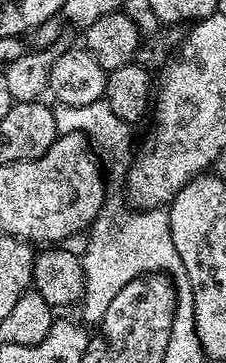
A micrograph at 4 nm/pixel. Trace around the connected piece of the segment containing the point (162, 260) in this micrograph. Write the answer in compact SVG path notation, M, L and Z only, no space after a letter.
M108 195L89 227L90 234L87 250L81 256L84 275L81 307L83 306L84 320L91 326L97 326L104 318L114 297L125 285L149 273L165 273L171 277L176 291L176 302L180 306L183 306L183 302L193 302L192 286L181 256L173 245L166 209L150 207L134 211L124 195Z

